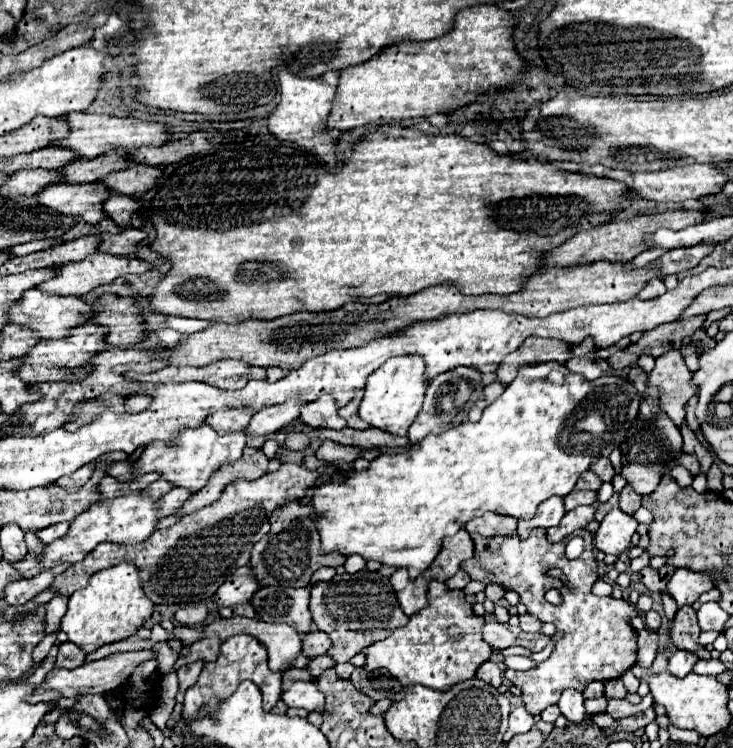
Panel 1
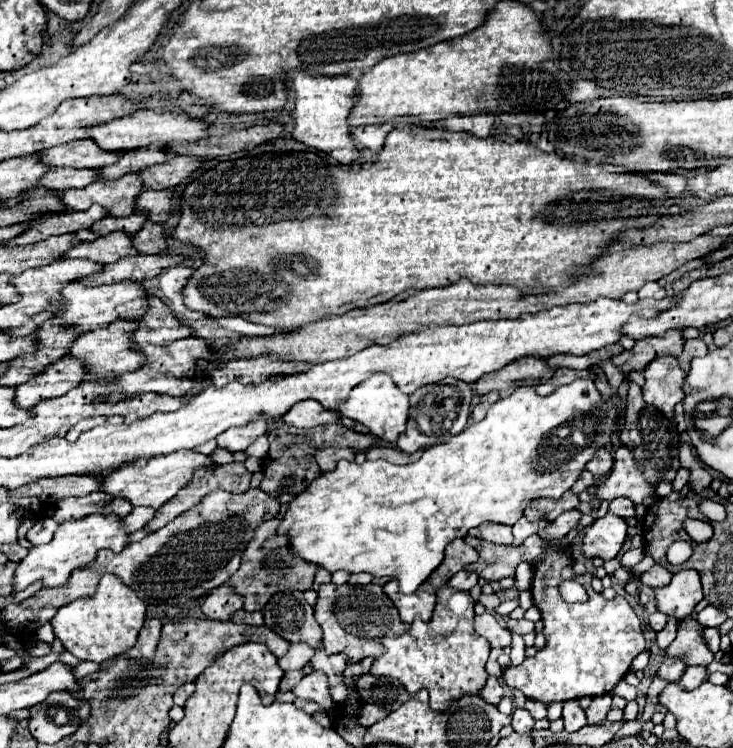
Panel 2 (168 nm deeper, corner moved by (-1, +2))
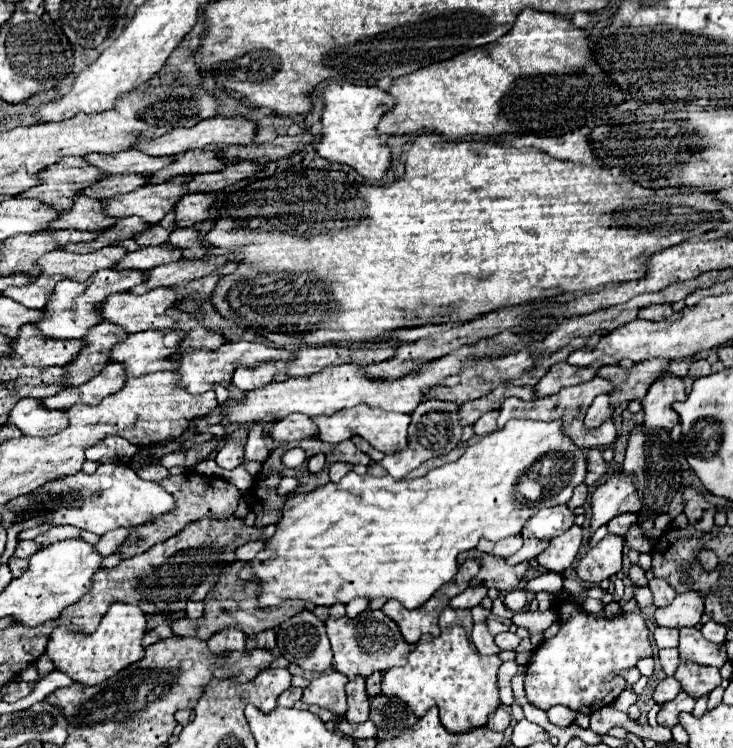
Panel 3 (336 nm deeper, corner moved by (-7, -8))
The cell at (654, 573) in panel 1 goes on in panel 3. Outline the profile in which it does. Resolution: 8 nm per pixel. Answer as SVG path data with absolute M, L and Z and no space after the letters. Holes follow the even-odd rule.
M653 578L649 582L649 588L653 592L653 604L657 608L665 608L665 604L671 604L671 600L675 598L675 590L665 582L665 580L659 580L659 578Z

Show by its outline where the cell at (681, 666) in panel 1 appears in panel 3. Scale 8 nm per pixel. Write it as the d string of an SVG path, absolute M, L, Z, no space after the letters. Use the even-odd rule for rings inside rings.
M665 678L665 680L661 680L661 682L657 684L657 688L655 688L655 692L653 692L653 700L655 700L655 704L661 706L661 704L673 700L679 692L681 692L679 682L677 682L675 678Z

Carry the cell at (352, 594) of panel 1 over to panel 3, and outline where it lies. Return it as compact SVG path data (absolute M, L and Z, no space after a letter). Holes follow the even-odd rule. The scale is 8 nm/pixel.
M365 610L355 620L347 616L339 620L327 620L325 626L335 654L335 668L349 680L353 680L355 676L367 678L373 672L387 672L393 666L403 666L407 662L409 652L413 652L415 648L413 644L407 644L403 640L397 624L381 610Z

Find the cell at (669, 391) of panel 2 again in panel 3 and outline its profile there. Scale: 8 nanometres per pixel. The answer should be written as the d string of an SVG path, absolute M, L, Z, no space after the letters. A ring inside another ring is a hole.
M665 376L651 384L643 404L643 428L651 432L655 428L671 430L679 422L679 414L671 408L673 402L683 402L687 398L683 380L677 376Z

